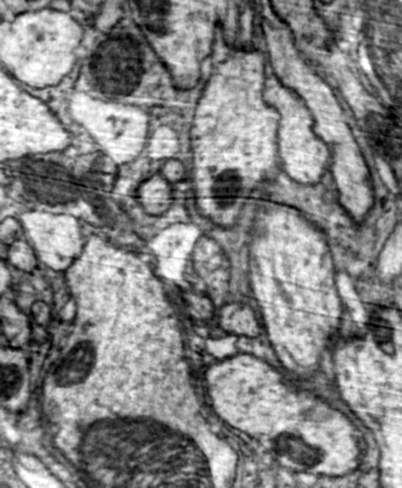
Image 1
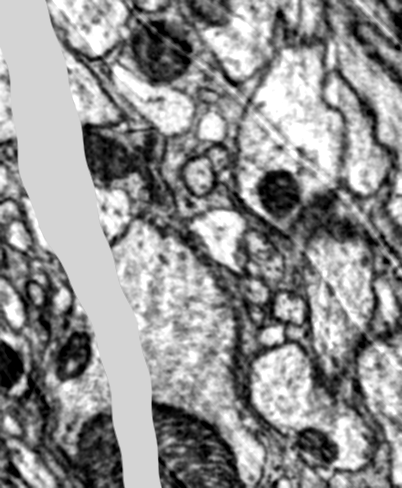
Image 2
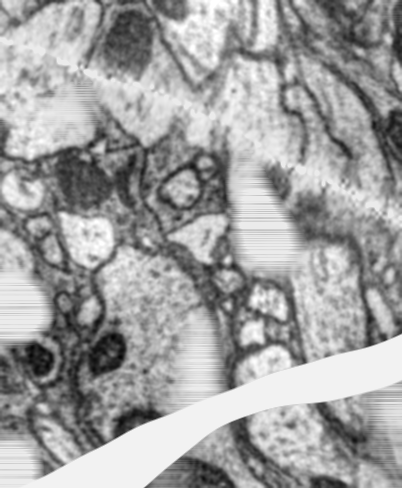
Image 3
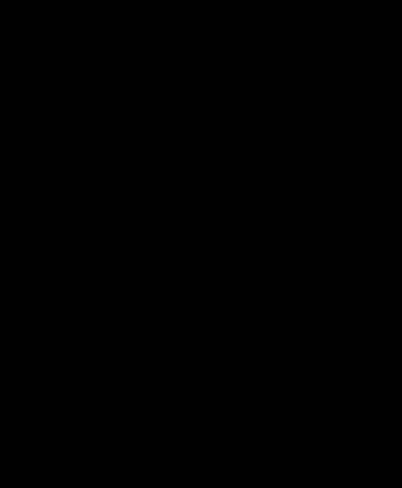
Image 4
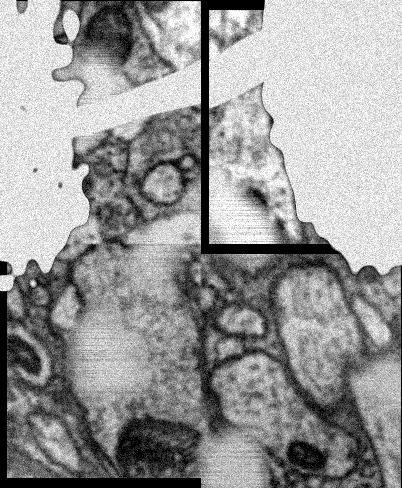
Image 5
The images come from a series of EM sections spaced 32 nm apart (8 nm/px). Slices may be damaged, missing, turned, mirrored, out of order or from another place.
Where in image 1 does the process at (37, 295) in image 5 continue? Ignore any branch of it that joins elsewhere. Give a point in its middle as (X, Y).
(44, 314)

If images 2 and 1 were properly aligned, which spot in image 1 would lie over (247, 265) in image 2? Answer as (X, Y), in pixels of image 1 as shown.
(189, 277)

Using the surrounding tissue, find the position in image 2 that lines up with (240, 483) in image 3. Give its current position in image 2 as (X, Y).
(230, 442)

